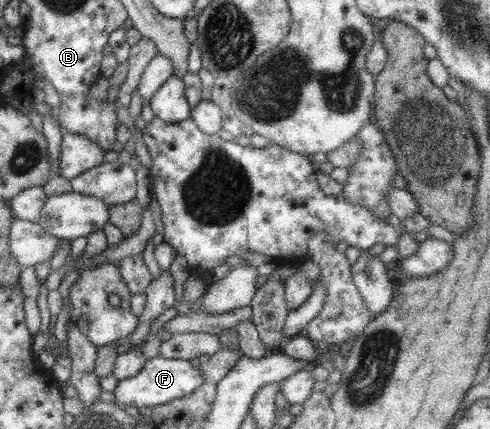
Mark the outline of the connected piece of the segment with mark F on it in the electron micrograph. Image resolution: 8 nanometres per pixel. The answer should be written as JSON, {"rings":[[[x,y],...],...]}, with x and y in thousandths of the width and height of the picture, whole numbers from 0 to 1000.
{"rings":[[[316,834],[302,837],[292,858],[269,881],[241,888],[229,909],[235,939],[241,946],[269,944],[282,949],[314,949],[347,937],[365,925],[386,923],[408,895],[416,895],[416,879],[408,874],[406,858],[396,858],[380,839]]]}

